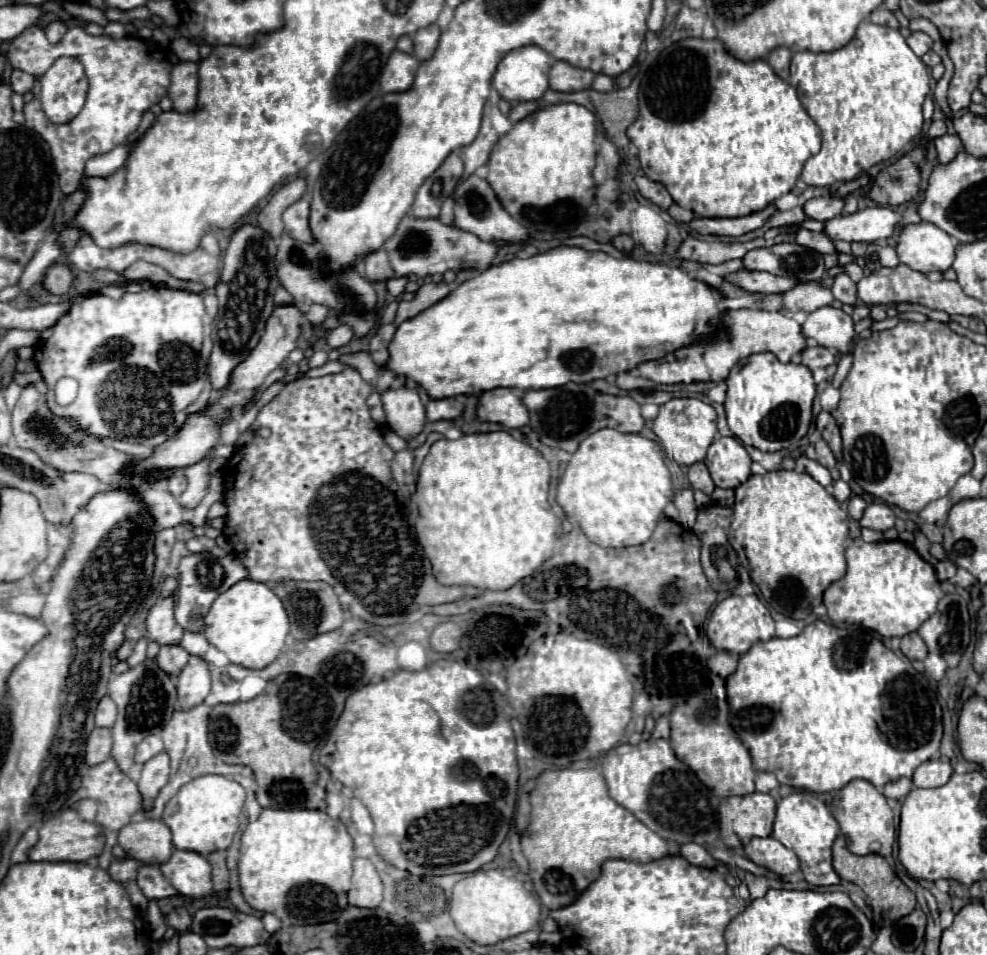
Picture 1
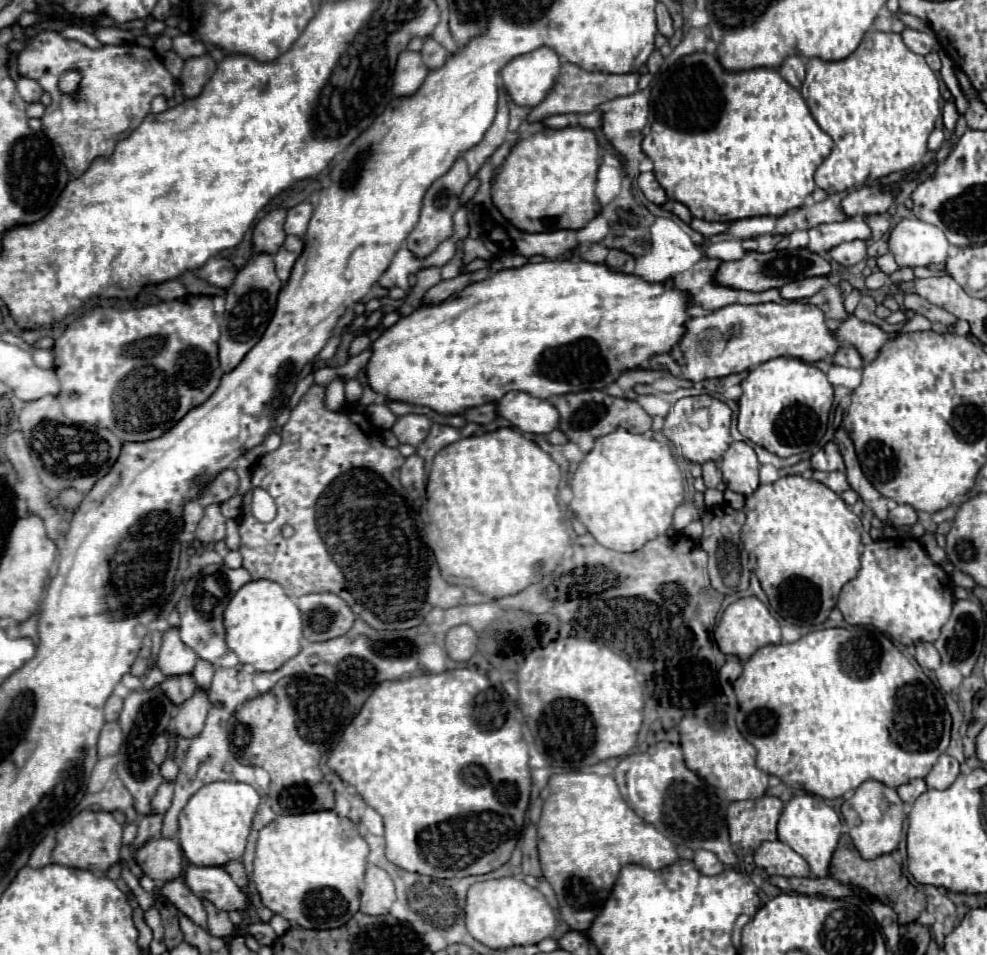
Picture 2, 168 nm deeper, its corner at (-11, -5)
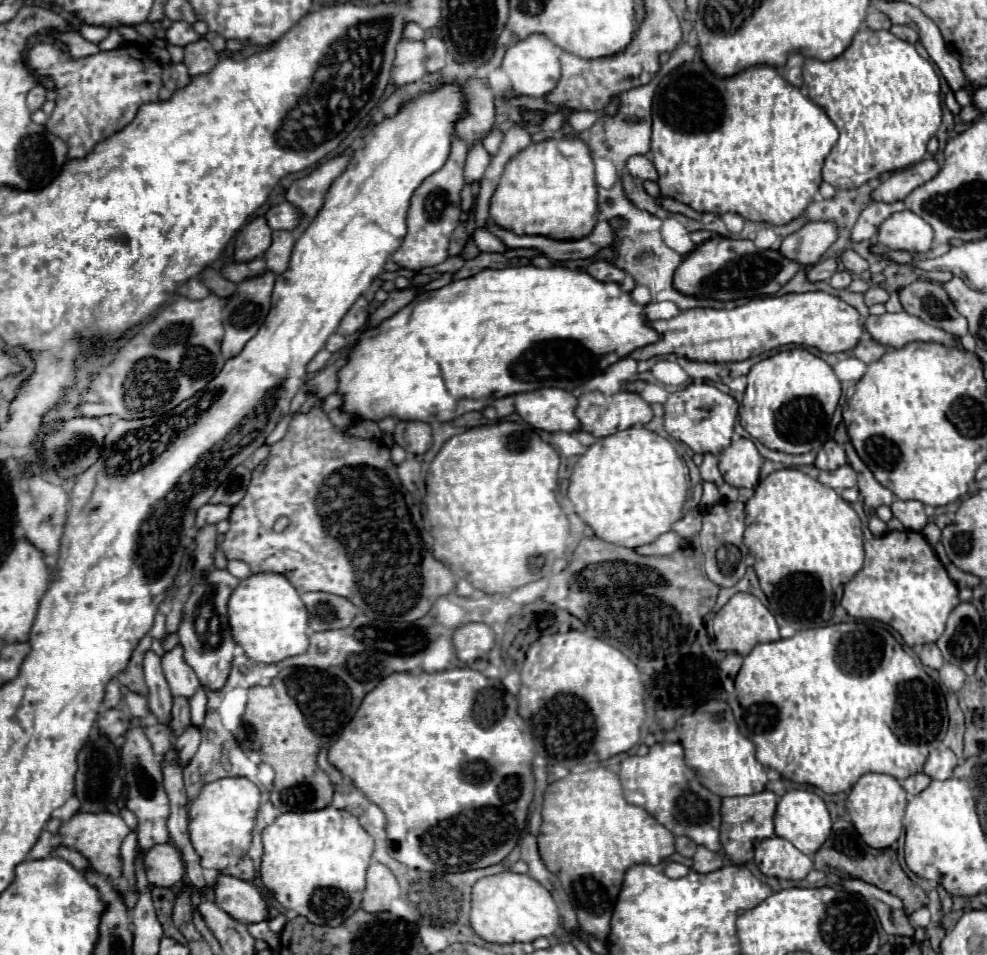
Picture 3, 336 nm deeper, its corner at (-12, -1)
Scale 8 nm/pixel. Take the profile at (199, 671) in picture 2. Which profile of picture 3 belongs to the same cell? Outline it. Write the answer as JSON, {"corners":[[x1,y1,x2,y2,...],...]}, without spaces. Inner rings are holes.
{"corners":[[200,688,192,700,190,700,190,714,192,714,192,726,202,728,204,714,206,714,206,690]]}

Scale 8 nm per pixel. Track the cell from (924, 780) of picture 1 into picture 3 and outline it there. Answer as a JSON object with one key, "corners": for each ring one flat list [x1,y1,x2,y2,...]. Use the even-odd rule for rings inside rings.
{"corners":[[940,746,934,752,930,752,930,756,926,758,924,772,934,780,946,780,952,776,952,770,956,764,958,764,958,758,954,756,954,752,946,746]]}

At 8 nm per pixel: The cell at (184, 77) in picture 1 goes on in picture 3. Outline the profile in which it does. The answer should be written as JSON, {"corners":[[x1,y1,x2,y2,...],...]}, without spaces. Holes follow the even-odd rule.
{"corners":[[198,40,198,42,184,46,184,64,190,76,206,74,208,70,216,66,216,62,218,62,218,54,214,52,208,40]]}

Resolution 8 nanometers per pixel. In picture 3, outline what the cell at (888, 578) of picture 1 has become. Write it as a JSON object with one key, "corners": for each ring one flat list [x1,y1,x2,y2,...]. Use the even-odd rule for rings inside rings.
{"corners":[[892,530,866,540,864,548,864,568,844,586,840,604,846,612,854,618,872,618,892,626,908,646,936,642,960,598,956,584,948,578,926,538,914,530]]}

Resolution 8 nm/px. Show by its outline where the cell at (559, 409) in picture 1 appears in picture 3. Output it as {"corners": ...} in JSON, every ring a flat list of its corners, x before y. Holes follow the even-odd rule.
{"corners":[[586,392,578,396,576,416,584,432,594,434,596,438,604,438,608,434,614,434,616,430,626,430,636,424,648,424,652,420,652,408,640,398,640,394,634,392,616,392,612,396,604,396,602,392]]}

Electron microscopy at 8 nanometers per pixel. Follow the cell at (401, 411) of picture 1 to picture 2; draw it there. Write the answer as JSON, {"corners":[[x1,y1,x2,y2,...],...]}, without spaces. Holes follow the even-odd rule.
{"corners":[[405,414,397,418,391,430,399,442,419,446,427,438,429,428,431,428,431,420,425,414]]}

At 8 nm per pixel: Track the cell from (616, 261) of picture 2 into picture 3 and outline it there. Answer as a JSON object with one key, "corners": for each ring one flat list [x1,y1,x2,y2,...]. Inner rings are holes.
{"corners":[[592,262,592,264,586,268,586,272,588,272,592,278,600,280,600,282,616,282,616,284,620,284,620,282,624,280,624,276,626,276,620,268,612,266,612,264,608,264,608,262]]}

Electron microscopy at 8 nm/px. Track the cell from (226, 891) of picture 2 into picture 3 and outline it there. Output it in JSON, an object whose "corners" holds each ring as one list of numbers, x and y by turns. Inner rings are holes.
{"corners":[[218,874,214,880,214,898,218,908,244,924,254,924,270,918,258,888,240,878]]}

